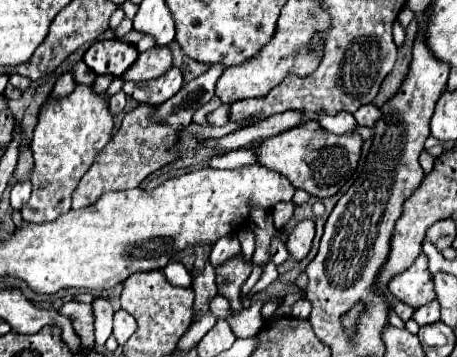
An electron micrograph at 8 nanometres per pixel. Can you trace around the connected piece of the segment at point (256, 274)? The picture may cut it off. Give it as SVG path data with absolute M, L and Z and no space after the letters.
M260 265L253 266L252 272L251 272L249 278L246 279L246 282L242 286L241 294L240 294L241 300L248 297L251 289L254 287L254 285L256 285L257 281L260 279L262 272L263 272L263 269Z

